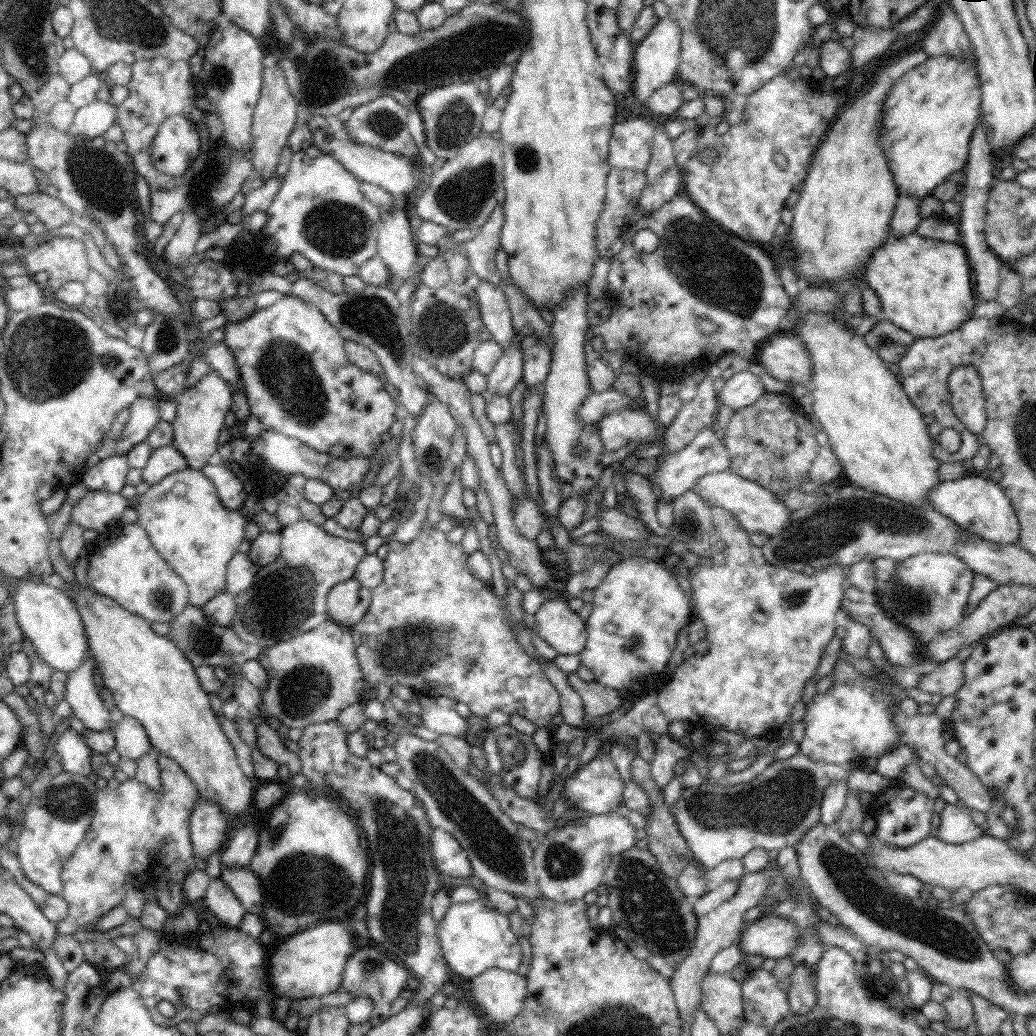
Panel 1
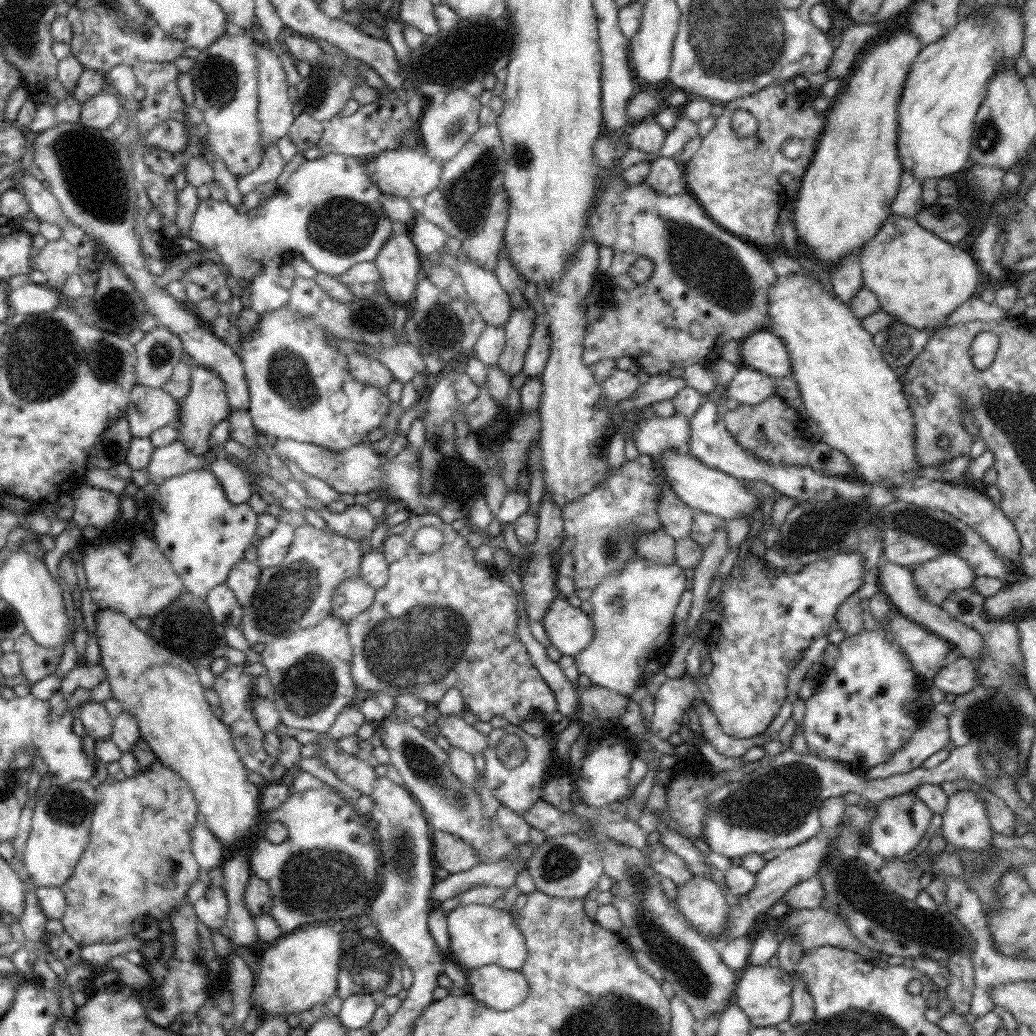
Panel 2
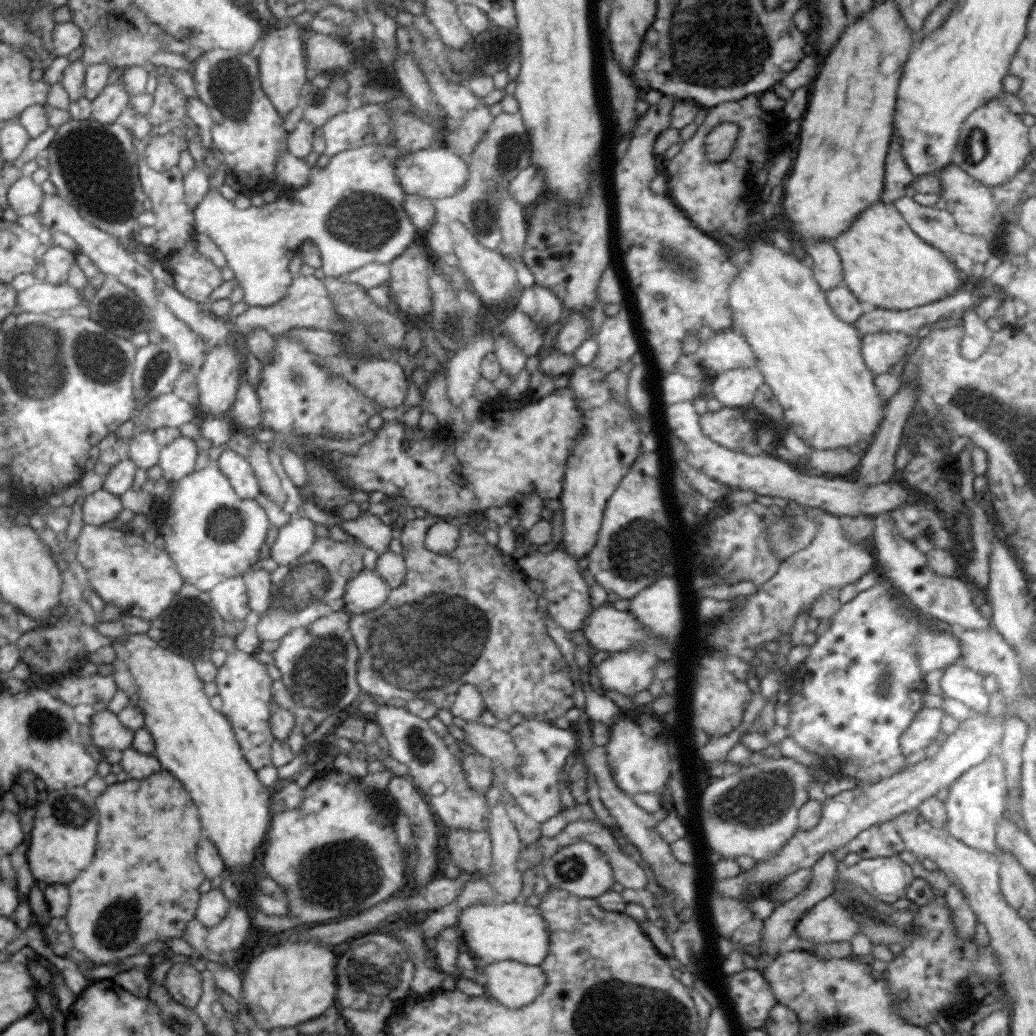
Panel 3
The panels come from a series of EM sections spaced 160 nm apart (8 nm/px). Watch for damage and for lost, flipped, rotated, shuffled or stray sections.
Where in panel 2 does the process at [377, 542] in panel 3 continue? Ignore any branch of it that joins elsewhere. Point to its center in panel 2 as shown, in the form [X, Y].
[356, 523]

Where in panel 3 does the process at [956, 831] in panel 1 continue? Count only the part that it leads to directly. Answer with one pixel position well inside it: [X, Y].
[978, 799]

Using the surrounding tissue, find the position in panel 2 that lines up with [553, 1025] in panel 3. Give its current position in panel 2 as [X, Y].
[538, 1027]

